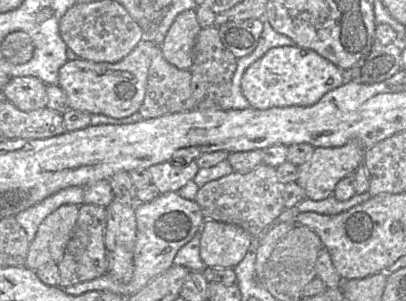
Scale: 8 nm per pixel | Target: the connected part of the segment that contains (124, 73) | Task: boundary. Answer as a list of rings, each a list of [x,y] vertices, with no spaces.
[[[145,36],[138,45],[122,60],[116,63],[91,62],[84,59],[67,61],[58,73],[57,85],[65,92],[68,109],[86,112],[90,115],[101,114],[115,119],[122,119],[138,112],[146,92],[148,70],[158,45],[150,36]]]

